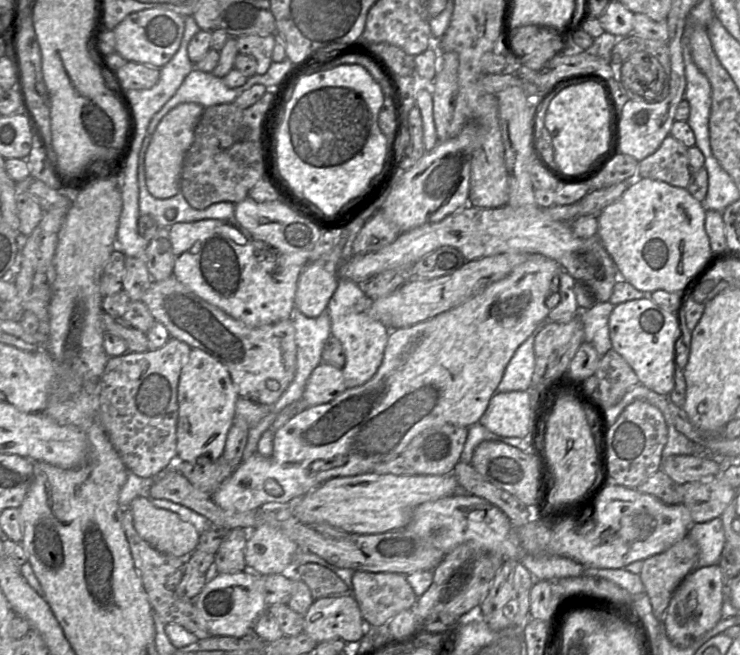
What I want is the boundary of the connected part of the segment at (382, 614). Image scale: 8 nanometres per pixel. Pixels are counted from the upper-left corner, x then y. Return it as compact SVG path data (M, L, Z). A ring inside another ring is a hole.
M355 571L351 594L358 603L366 625L373 627L385 626L399 612L411 609L417 600L406 576L398 573Z

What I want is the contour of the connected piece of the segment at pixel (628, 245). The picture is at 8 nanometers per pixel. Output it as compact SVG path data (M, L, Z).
M636 177L620 198L597 216L598 237L612 257L620 279L643 292L678 292L711 256L705 231L706 208L687 188Z

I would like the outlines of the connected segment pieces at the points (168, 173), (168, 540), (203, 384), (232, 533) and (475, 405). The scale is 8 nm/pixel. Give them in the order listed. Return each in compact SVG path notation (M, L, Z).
M182 103L158 124L145 156L146 185L157 199L168 199L181 192L181 174L187 151L194 141L195 128L205 108L196 103Z
M148 495L130 504L134 527L139 536L153 548L175 557L189 557L196 549L200 533L178 514L157 508Z
M192 349L178 385L177 460L194 462L201 456L219 459L235 418L239 395L228 369L200 349Z
M234 528L228 531L224 541L215 554L214 566L217 573L236 573L245 571L245 547L250 531Z
M541 254L531 255L525 262L516 266L506 277L494 282L483 292L457 307L412 326L391 330L383 361L375 375L369 381L354 388L347 388L332 401L308 407L288 420L274 432L272 455L270 457L264 457L256 452L248 459L242 461L212 494L212 499L220 508L226 512L233 513L254 510L267 503L288 504L291 500L305 495L327 480L335 477L355 476L371 472L375 465L397 458L417 435L428 428L446 424L468 428L479 423L488 407L490 399L496 393L496 389L509 361L518 347L533 333L541 322L548 320L551 308L558 305L559 294L552 292L552 284L554 278L559 275L560 271L561 267L554 260Z

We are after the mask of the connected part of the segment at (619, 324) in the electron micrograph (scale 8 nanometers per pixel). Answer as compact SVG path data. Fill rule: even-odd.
M640 298L615 305L609 317L612 348L620 354L647 388L669 395L674 388L675 344L679 329L673 313L652 299Z

